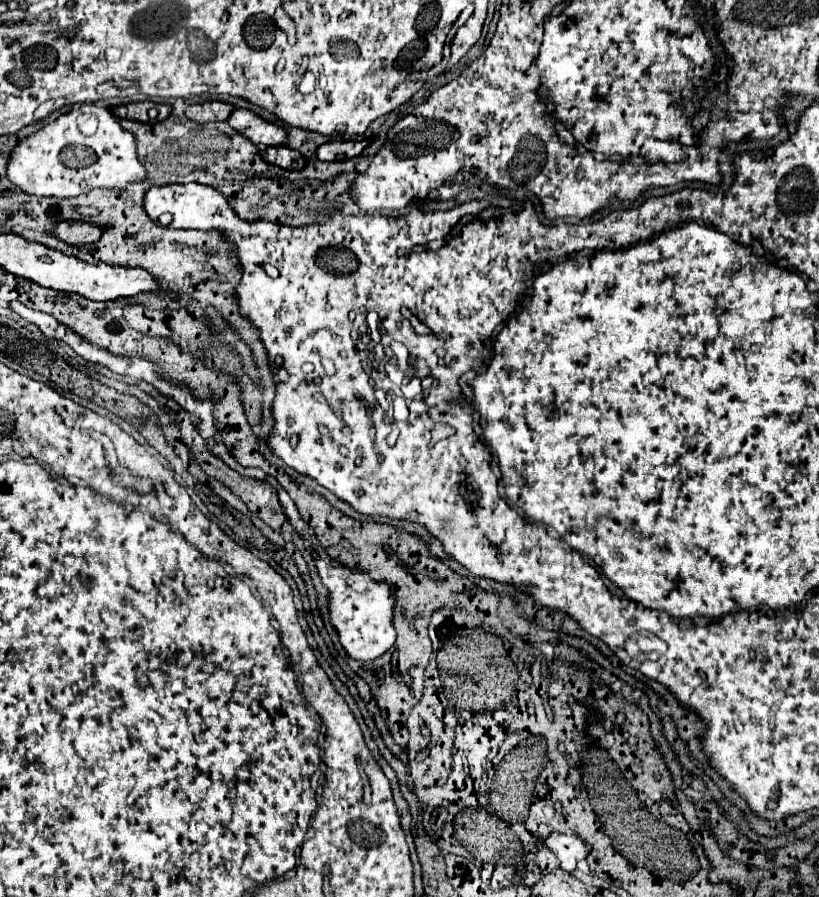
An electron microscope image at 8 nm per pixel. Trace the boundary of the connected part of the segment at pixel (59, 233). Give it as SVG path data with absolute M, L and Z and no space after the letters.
M62 221L60 225L56 225L52 233L70 245L84 245L98 241L102 231L104 225L96 225L88 221Z

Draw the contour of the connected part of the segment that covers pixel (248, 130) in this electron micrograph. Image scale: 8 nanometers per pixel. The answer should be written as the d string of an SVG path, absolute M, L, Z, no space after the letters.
M234 109L228 117L228 125L242 133L246 139L250 139L254 145L284 145L286 143L286 131L278 125L264 121L262 117L254 115L248 109Z

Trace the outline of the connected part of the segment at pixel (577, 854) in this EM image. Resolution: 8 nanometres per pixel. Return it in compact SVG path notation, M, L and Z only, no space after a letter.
M552 833L546 837L544 845L560 859L560 867L564 865L576 865L578 861L586 859L590 853L590 845L584 843L578 835L560 835Z

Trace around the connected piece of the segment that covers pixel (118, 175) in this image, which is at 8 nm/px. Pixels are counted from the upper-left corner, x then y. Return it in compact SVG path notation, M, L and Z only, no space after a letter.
M82 103L74 107L72 111L60 115L54 121L48 121L42 129L28 135L26 139L20 139L18 145L12 149L8 159L8 179L20 187L28 195L44 195L44 197L76 197L84 193L82 181L90 185L90 189L96 187L124 187L128 183L140 181L146 177L144 165L136 157L136 141L132 133L124 131L116 117L104 107L98 107L96 103Z

